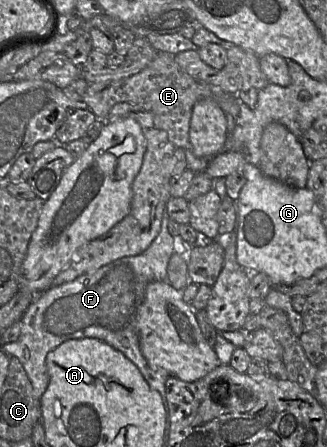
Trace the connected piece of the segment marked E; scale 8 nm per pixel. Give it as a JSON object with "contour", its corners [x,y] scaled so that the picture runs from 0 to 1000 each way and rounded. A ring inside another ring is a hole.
{"contour":[[[480,116],[471,132],[425,163],[355,181],[272,186],[248,226],[260,228],[297,264],[330,264],[339,242],[373,228],[431,235],[471,260],[471,284],[511,295],[517,313],[541,329],[584,333],[578,284],[596,230],[615,221],[654,224],[685,253],[722,264],[737,224],[722,210],[685,206],[572,166],[535,136],[535,123]]]}

